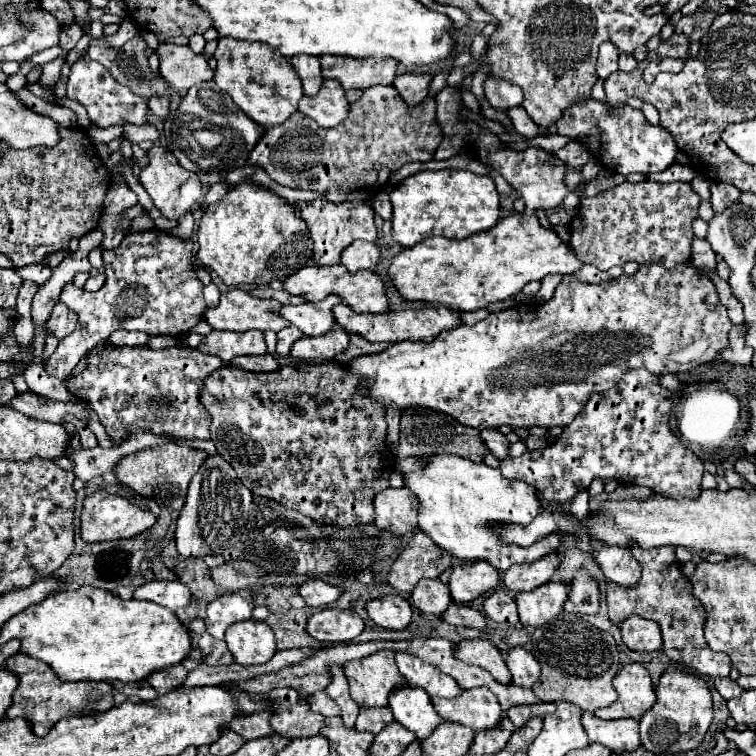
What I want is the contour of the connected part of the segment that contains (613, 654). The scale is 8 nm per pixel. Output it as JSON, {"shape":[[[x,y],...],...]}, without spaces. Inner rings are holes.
{"shape":[[[561,611],[551,623],[535,629],[533,639],[531,639],[531,653],[541,665],[541,679],[531,689],[539,699],[543,699],[547,703],[569,701],[569,703],[581,707],[583,711],[593,713],[595,709],[607,707],[617,699],[617,691],[613,691],[611,681],[613,681],[613,675],[619,671],[619,651],[617,651],[617,643],[611,637],[611,633],[605,629],[599,629],[595,625],[595,621],[591,621],[589,617],[591,615]]]}

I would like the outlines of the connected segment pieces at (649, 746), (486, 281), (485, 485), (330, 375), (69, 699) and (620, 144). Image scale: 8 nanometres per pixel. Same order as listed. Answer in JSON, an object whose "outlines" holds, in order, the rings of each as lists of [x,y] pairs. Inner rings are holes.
{"outlines":[[[[671,667],[661,675],[655,695],[655,705],[641,717],[641,745],[655,755],[677,755],[681,751],[697,749],[713,721],[713,701],[707,683],[699,675]]],[[[513,213],[503,217],[495,227],[489,231],[475,233],[467,239],[441,239],[429,237],[417,243],[415,247],[403,249],[387,269],[387,275],[399,295],[409,301],[427,301],[451,307],[453,311],[475,311],[479,307],[487,307],[493,301],[503,301],[515,297],[529,281],[539,281],[547,273],[575,273],[581,267],[579,259],[575,259],[569,245],[563,243],[557,233],[539,225],[535,213]]],[[[425,455],[421,457],[425,467],[421,471],[401,473],[405,487],[417,497],[419,529],[429,535],[441,549],[459,559],[483,559],[499,571],[507,571],[513,563],[533,563],[547,553],[557,551],[563,535],[549,535],[529,549],[501,543],[501,537],[487,525],[493,523],[517,523],[529,525],[541,511],[537,491],[521,481],[509,481],[499,469],[491,469],[485,463],[473,463],[457,455]]],[[[295,361],[295,363],[279,367],[273,373],[251,373],[239,367],[223,365],[221,369],[217,369],[205,379],[203,389],[201,389],[201,403],[211,415],[211,439],[217,447],[217,453],[223,459],[229,459],[229,463],[233,463],[237,477],[241,479],[241,483],[245,483],[245,487],[249,487],[249,491],[253,491],[253,495],[277,501],[289,509],[295,509],[311,517],[313,521],[323,521],[327,525],[337,525],[337,527],[357,527],[357,525],[365,525],[373,521],[373,495],[389,487],[389,467],[393,467],[395,463],[391,451],[385,445],[385,435],[387,435],[385,407],[373,397],[369,397],[369,393],[361,389],[359,383],[361,383],[361,375],[349,371],[337,361],[325,361],[325,363]]],[[[21,653],[9,657],[5,661],[5,669],[19,677],[19,687],[15,689],[13,705],[9,707],[7,719],[15,719],[15,717],[29,719],[31,729],[37,737],[47,735],[49,729],[63,717],[77,715],[77,713],[91,715],[91,713],[101,711],[99,709],[101,701],[103,701],[103,711],[113,707],[113,687],[109,683],[107,685],[105,683],[103,685],[99,685],[99,683],[61,683],[49,665],[45,665],[43,661],[37,661],[33,657],[21,655]],[[89,697],[95,697],[95,701],[91,703]]],[[[587,99],[585,103],[579,103],[577,107],[571,107],[569,111],[565,111],[565,115],[561,115],[561,119],[557,121],[557,133],[585,143],[587,149],[601,159],[605,169],[621,175],[629,173],[647,175],[665,171],[675,163],[677,155],[673,135],[669,135],[669,131],[665,131],[663,127],[649,125],[645,115],[629,105],[621,109],[609,109],[605,103]]]]}

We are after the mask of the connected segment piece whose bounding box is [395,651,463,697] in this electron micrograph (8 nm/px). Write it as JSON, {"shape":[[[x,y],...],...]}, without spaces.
{"shape":[[[397,651],[395,663],[409,685],[425,689],[431,697],[435,697],[435,695],[437,697],[455,697],[463,691],[461,687],[457,687],[457,683],[453,683],[453,677],[441,673],[435,665],[431,665],[411,653]]]}

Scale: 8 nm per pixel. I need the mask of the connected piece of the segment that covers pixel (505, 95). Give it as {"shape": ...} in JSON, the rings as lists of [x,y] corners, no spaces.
{"shape":[[[487,77],[483,87],[485,87],[485,97],[489,99],[489,103],[495,109],[507,111],[509,107],[515,107],[515,105],[523,103],[523,91],[521,91],[521,87],[509,83],[505,79]]]}

